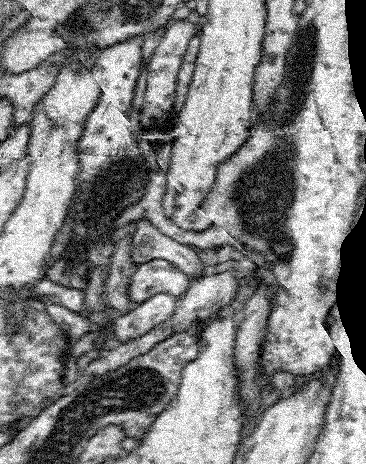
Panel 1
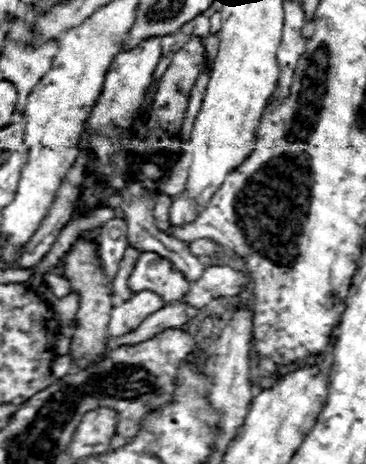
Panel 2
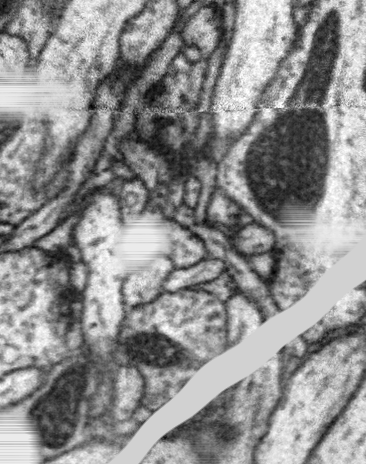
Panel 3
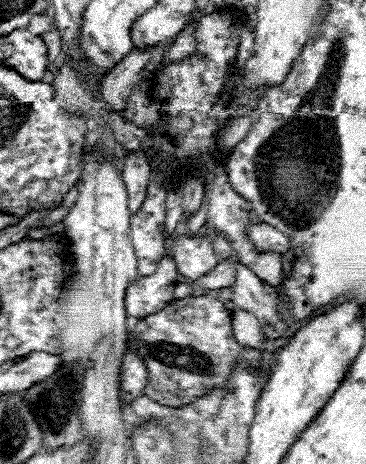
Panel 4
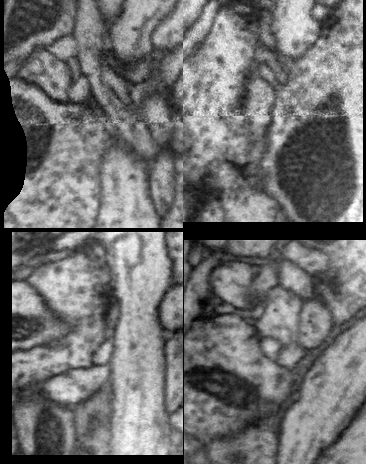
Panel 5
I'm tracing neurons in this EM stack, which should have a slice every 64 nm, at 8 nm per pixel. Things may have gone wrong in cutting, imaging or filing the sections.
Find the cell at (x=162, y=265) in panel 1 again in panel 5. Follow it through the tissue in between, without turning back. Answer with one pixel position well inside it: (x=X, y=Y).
(x=231, y=283)

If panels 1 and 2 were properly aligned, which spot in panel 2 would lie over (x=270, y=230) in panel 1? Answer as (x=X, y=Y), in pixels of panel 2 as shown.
(x=277, y=244)

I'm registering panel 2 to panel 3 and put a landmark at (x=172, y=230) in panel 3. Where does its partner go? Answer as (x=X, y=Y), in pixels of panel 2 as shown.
(x=156, y=266)

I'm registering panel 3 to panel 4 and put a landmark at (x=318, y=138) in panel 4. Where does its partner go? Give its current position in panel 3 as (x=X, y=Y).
(x=305, y=132)

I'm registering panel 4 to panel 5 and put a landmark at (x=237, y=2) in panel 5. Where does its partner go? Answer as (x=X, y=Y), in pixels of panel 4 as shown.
(x=230, y=4)

